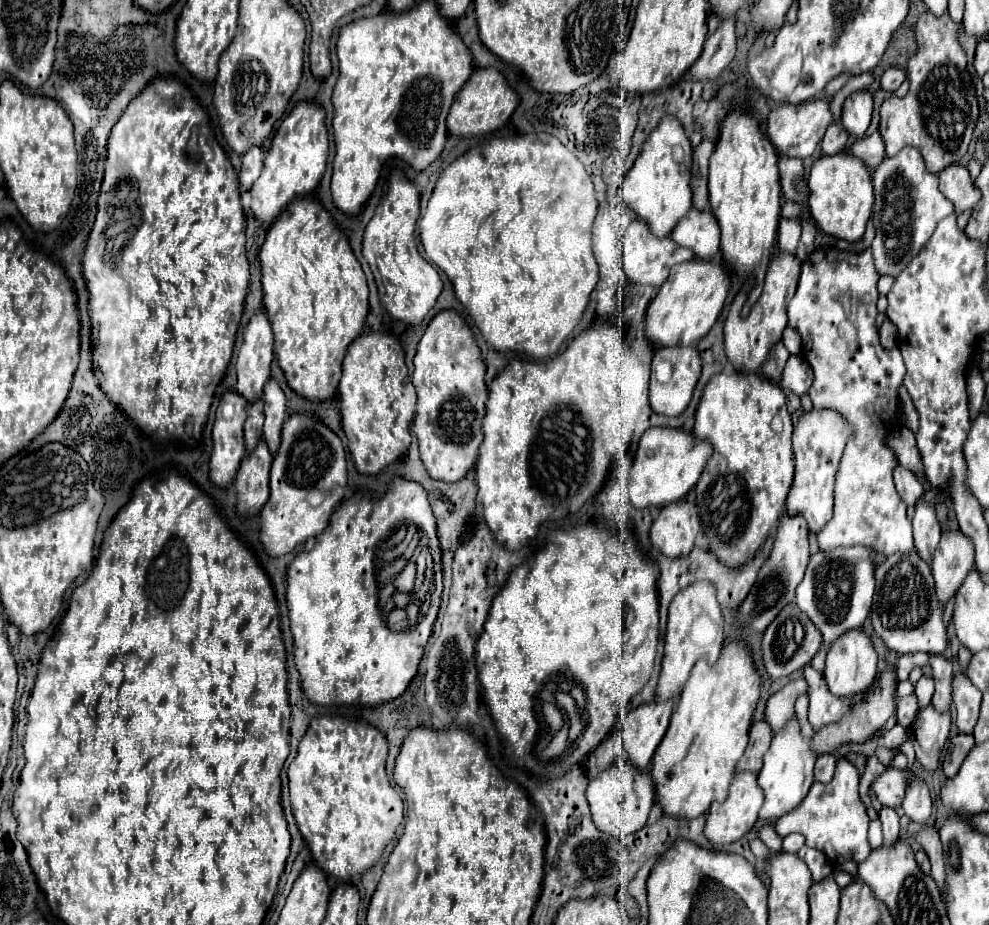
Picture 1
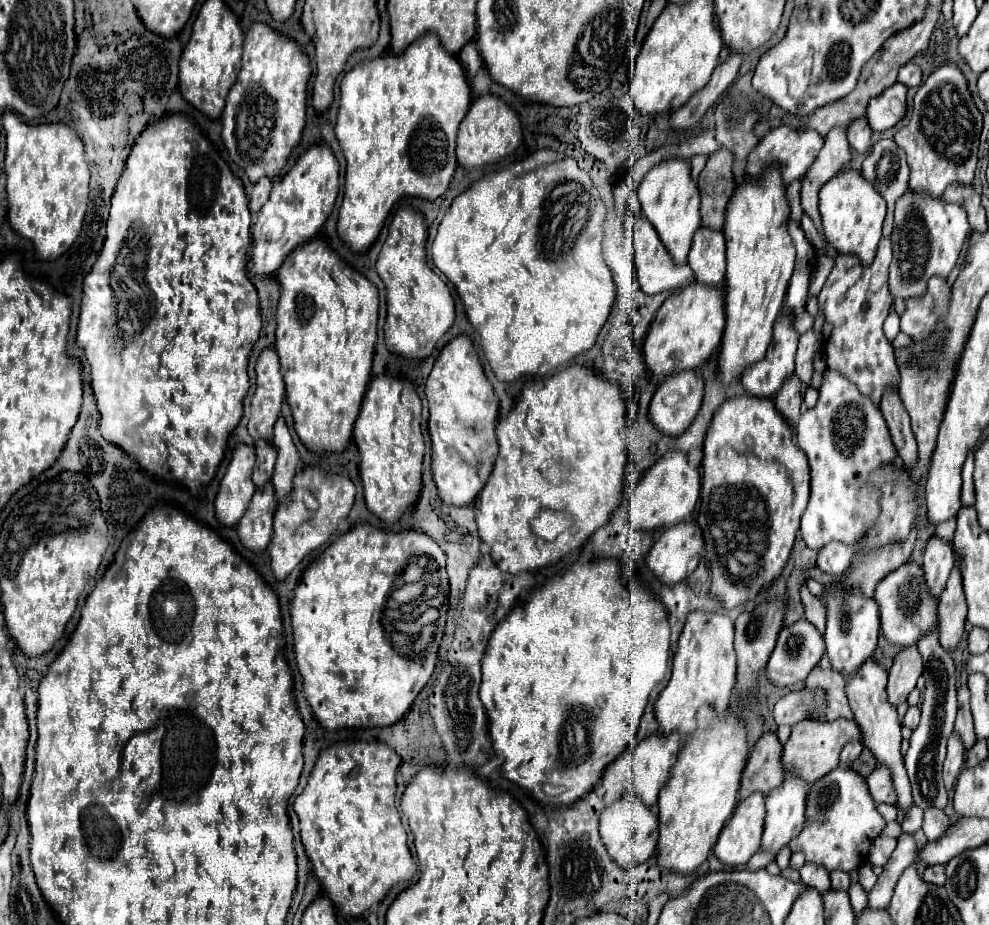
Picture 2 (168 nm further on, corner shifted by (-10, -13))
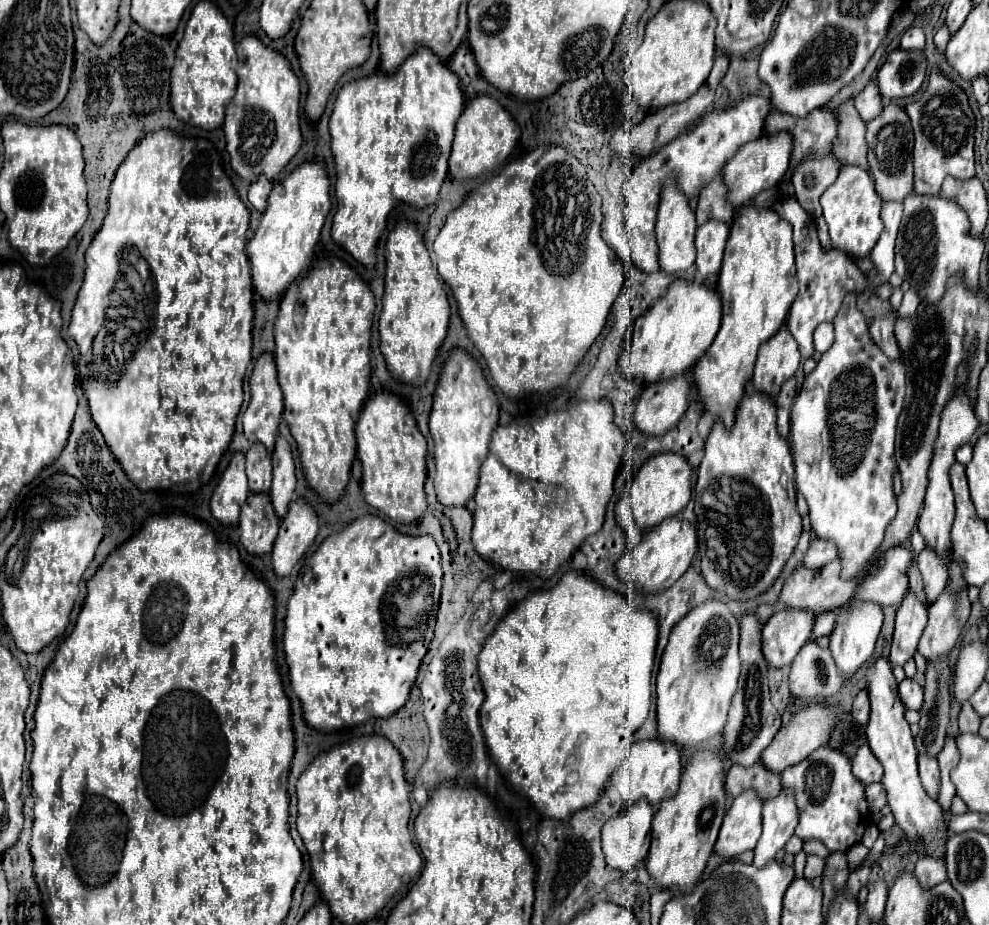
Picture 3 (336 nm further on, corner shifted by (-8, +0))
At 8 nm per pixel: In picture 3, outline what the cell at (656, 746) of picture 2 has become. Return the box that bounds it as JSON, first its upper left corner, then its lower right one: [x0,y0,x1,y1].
[616,740,682,806]

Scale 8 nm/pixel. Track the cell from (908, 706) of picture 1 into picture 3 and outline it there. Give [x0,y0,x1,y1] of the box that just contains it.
[900,680,922,710]

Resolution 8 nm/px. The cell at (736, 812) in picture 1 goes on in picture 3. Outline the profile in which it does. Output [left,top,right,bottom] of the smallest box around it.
[714,790,762,858]

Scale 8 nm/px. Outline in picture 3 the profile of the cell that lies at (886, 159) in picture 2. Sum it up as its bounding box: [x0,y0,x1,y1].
[866,104,914,202]

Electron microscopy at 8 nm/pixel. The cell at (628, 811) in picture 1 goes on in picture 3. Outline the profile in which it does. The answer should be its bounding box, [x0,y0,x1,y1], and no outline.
[602,798,654,872]

